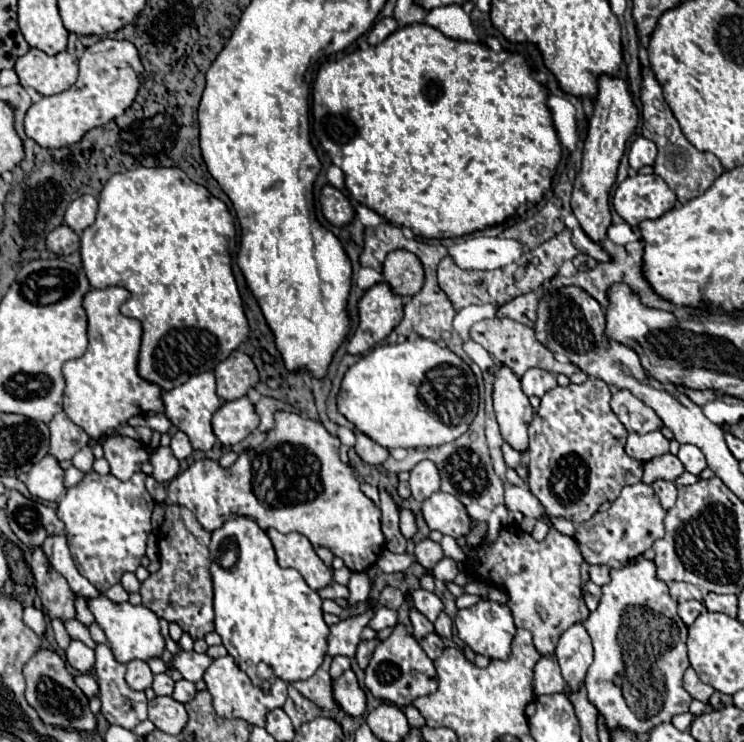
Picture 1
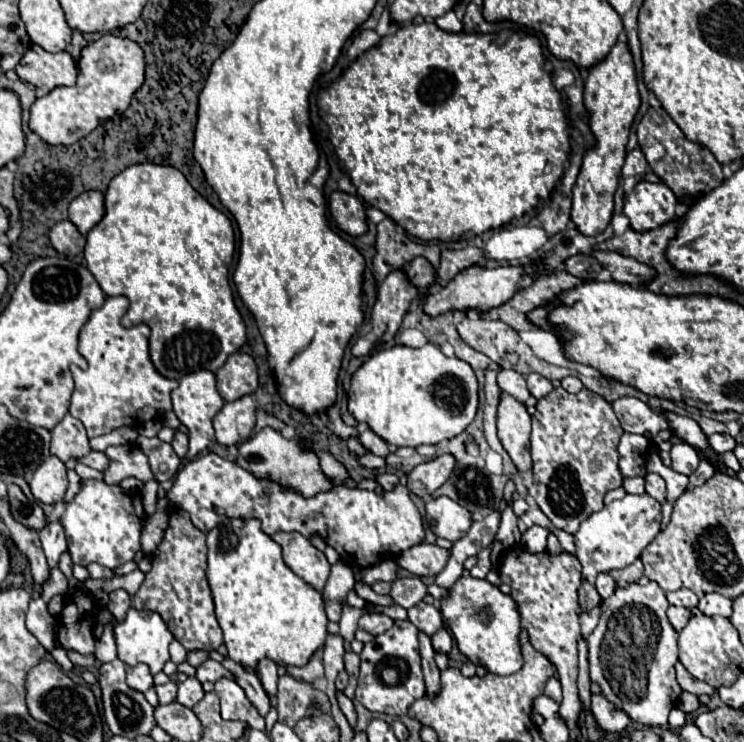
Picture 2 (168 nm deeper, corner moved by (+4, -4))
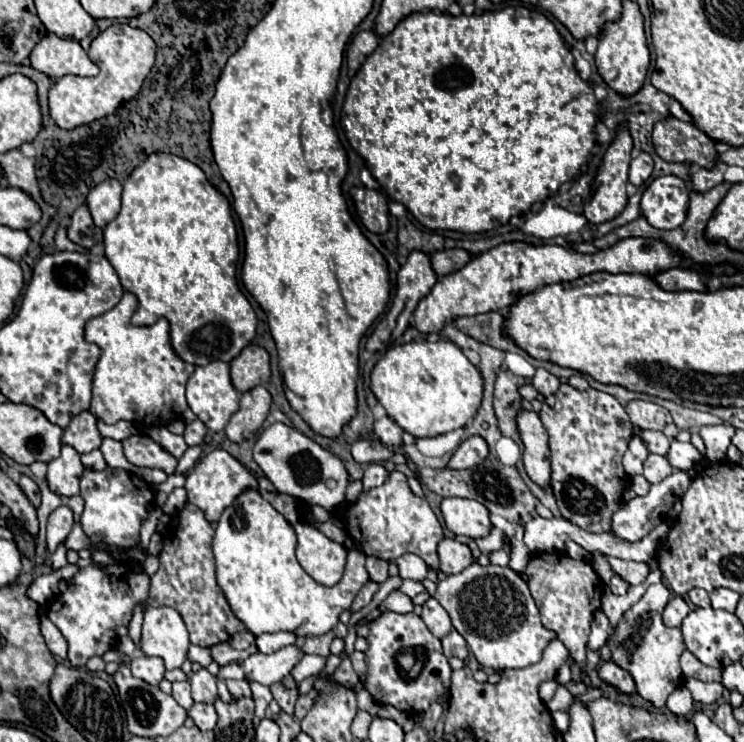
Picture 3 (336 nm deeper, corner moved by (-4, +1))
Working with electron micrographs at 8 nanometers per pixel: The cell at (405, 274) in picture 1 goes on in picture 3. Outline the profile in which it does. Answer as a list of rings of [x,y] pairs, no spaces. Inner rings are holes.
[[[442,249],[442,251],[432,253],[432,267],[436,275],[442,277],[442,275],[462,269],[470,259],[472,255],[466,249]]]

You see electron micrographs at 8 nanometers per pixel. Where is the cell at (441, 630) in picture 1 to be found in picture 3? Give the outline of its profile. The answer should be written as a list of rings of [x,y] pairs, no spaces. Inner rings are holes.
[[[452,631],[450,635],[446,635],[442,639],[442,647],[444,647],[446,657],[458,657],[458,659],[468,657],[468,645],[466,645],[464,637],[458,631]]]

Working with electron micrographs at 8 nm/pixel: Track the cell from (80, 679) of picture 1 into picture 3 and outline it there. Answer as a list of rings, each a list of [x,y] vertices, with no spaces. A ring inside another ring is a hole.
[[[42,615],[42,617],[40,617],[40,631],[42,631],[44,639],[46,639],[48,649],[50,649],[54,655],[58,655],[58,657],[66,659],[66,651],[68,651],[66,639],[62,637],[60,629],[58,629],[58,627],[56,627],[56,625],[46,617],[46,615]]]

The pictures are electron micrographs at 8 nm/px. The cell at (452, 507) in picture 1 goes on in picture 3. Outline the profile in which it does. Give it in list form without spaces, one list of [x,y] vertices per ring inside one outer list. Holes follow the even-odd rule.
[[[448,497],[440,505],[442,517],[446,527],[454,535],[464,535],[470,539],[486,537],[492,529],[490,513],[488,509],[474,499],[462,499],[462,497]]]

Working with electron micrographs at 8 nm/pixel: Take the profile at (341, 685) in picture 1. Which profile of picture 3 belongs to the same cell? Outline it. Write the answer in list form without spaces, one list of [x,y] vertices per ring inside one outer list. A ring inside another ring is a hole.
[[[346,657],[346,659],[342,659],[342,663],[340,663],[340,667],[334,671],[332,679],[334,679],[336,683],[340,683],[340,685],[344,685],[344,687],[348,687],[348,689],[354,689],[354,685],[358,683],[358,675],[354,673],[352,663],[350,663],[350,659],[348,659],[348,657]]]

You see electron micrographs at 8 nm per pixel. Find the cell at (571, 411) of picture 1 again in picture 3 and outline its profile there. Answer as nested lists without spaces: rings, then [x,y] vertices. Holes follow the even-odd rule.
[[[560,385],[560,389],[546,397],[540,409],[540,421],[550,435],[550,463],[552,463],[552,493],[560,507],[560,513],[570,523],[590,531],[606,533],[610,531],[610,517],[622,507],[622,491],[628,485],[628,475],[622,467],[622,455],[634,435],[634,425],[628,419],[624,407],[608,393],[586,389],[578,391],[570,385]]]

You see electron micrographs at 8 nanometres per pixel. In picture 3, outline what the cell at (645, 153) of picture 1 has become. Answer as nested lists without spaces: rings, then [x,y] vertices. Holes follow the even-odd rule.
[[[640,153],[630,163],[630,183],[636,185],[636,187],[640,187],[652,175],[652,169],[654,169],[652,157],[648,153]]]

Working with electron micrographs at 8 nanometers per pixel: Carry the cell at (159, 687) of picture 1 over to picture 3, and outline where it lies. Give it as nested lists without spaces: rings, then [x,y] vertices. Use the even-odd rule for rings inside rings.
[[[182,681],[182,683],[174,683],[172,685],[172,697],[184,707],[184,709],[190,709],[192,707],[192,695],[190,695],[190,683],[188,681]]]

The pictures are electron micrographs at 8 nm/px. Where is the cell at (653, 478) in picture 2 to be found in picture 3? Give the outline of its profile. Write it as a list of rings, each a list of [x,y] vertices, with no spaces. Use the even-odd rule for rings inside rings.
[[[650,453],[648,459],[644,461],[644,477],[646,477],[650,483],[662,481],[662,479],[668,477],[672,471],[674,471],[674,469],[672,469],[670,463],[666,461],[666,457],[662,457],[662,455]]]

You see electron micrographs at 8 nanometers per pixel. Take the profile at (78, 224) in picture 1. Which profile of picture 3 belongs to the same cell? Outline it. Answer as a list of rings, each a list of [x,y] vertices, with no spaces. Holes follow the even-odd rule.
[[[106,179],[88,193],[86,203],[90,207],[96,227],[106,227],[118,215],[120,195],[122,195],[122,183],[116,179]]]

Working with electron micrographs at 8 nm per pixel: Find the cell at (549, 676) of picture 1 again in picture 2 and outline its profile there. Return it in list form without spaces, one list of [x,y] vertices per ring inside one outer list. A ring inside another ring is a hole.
[[[556,676],[548,678],[546,688],[544,688],[544,694],[546,694],[546,696],[550,696],[552,700],[556,700],[556,702],[560,702],[560,700],[562,700],[562,686],[560,686],[560,682],[558,682],[558,678],[556,678]]]

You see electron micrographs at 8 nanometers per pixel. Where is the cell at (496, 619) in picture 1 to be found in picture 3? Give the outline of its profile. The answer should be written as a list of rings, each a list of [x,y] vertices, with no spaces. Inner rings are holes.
[[[472,563],[462,573],[438,581],[434,599],[448,611],[454,629],[466,639],[484,669],[504,671],[534,665],[542,659],[544,647],[556,639],[554,633],[542,625],[528,583],[510,567]]]

